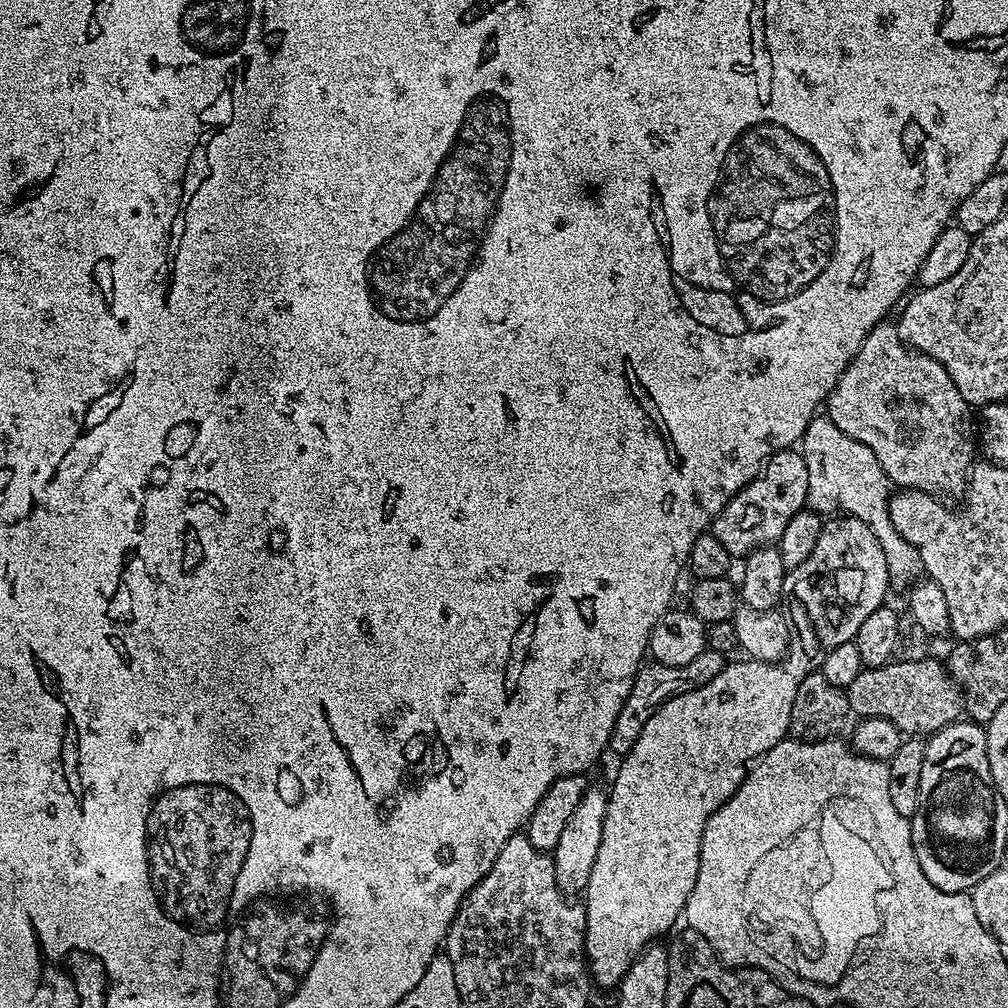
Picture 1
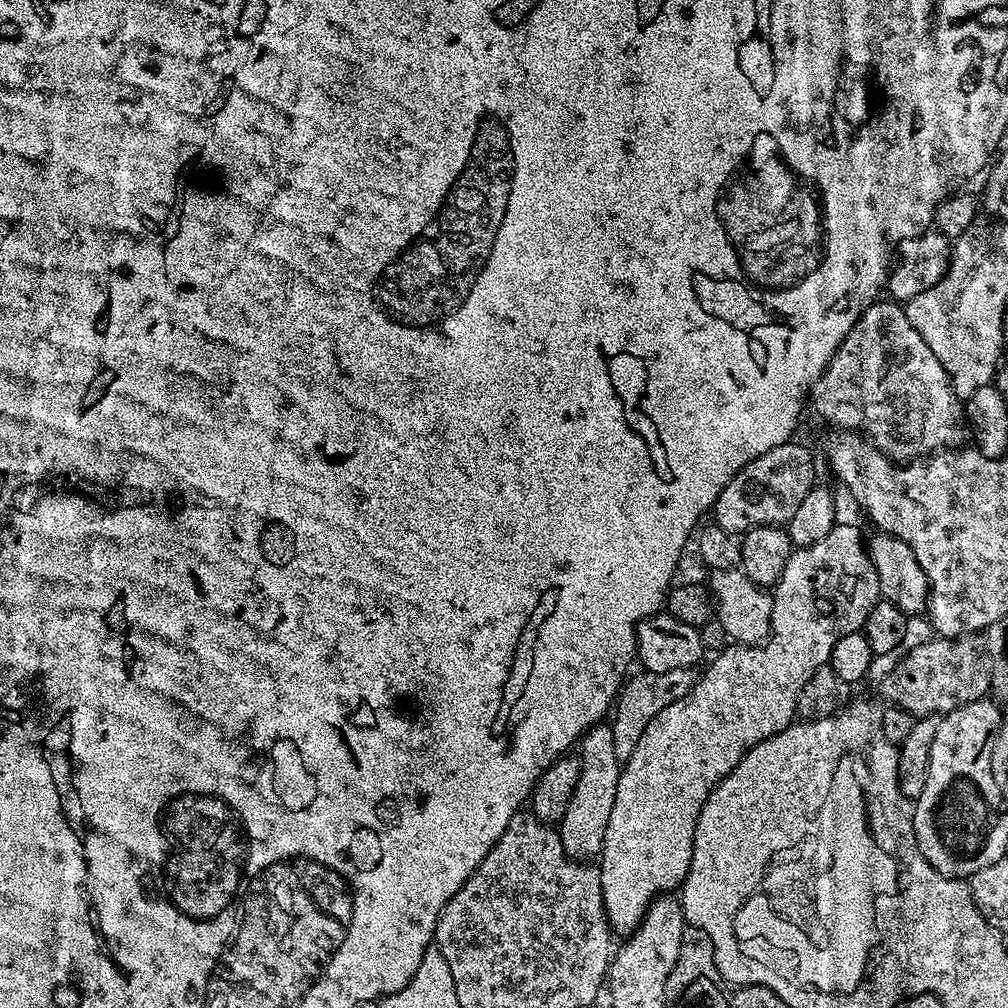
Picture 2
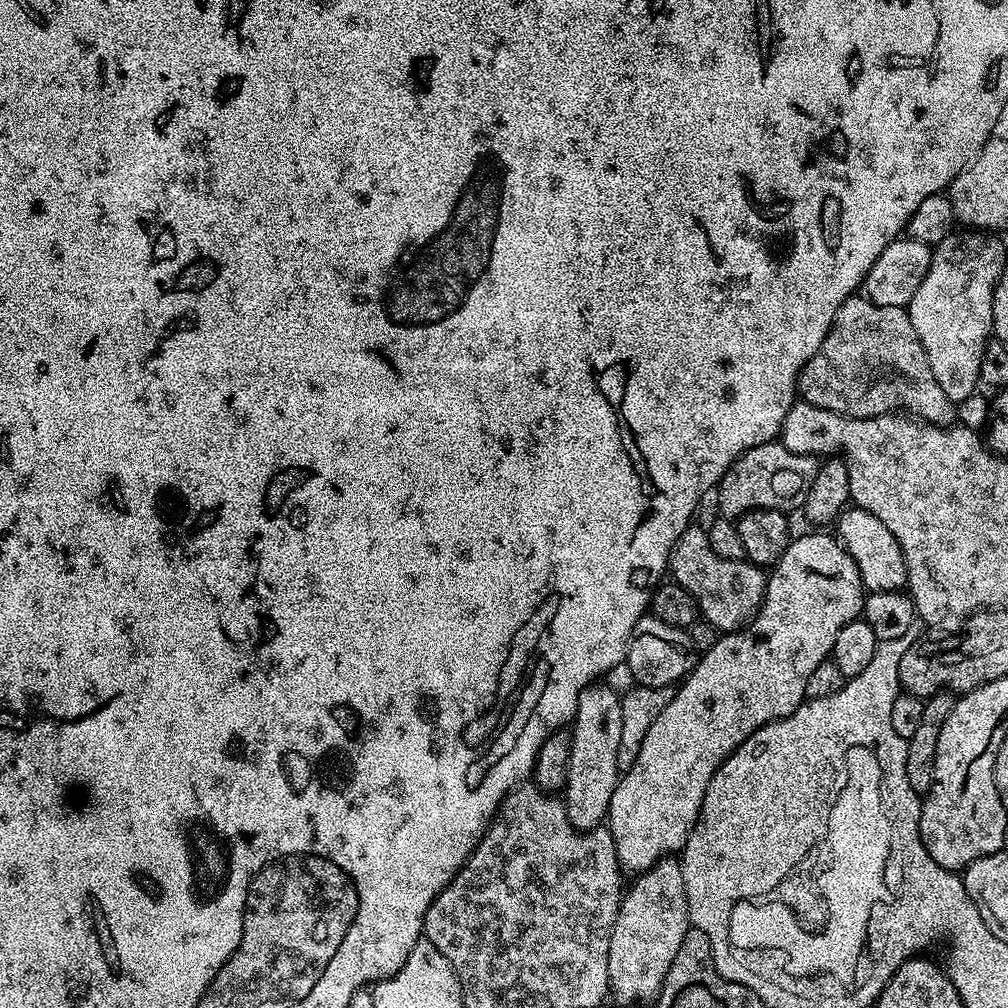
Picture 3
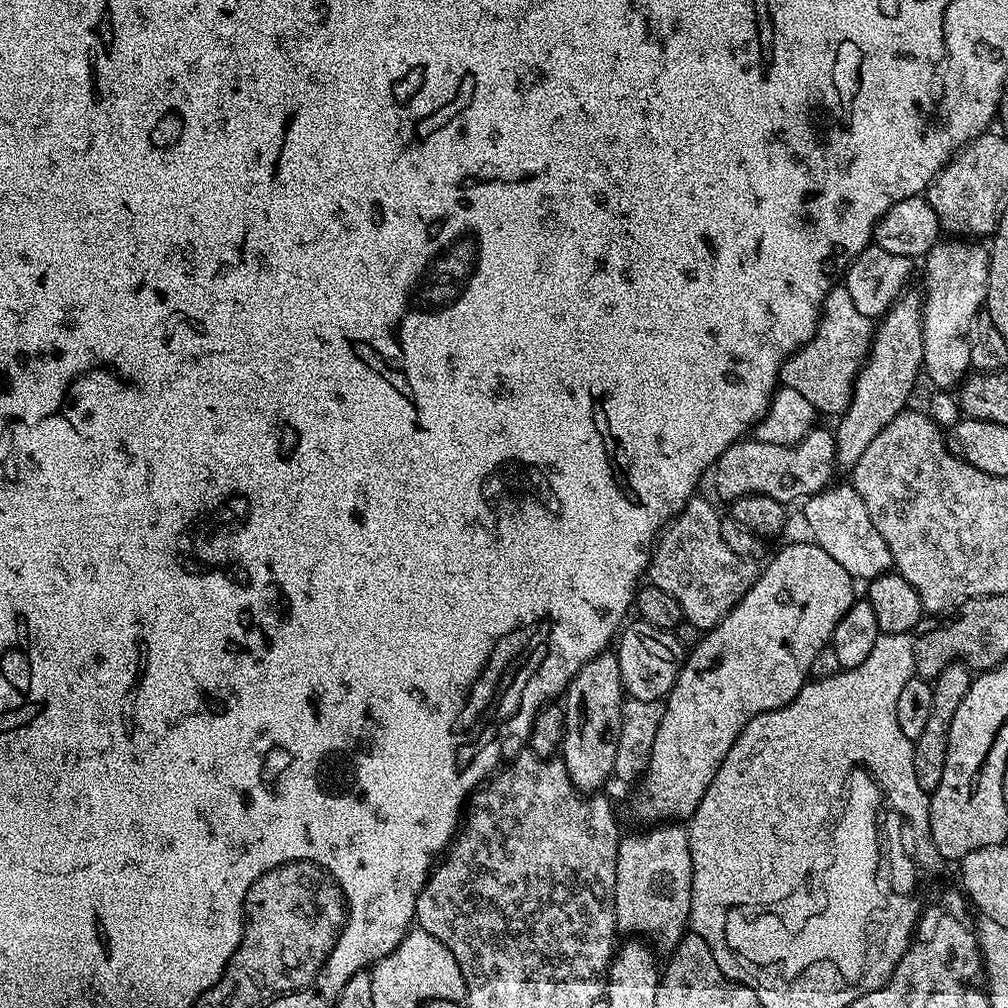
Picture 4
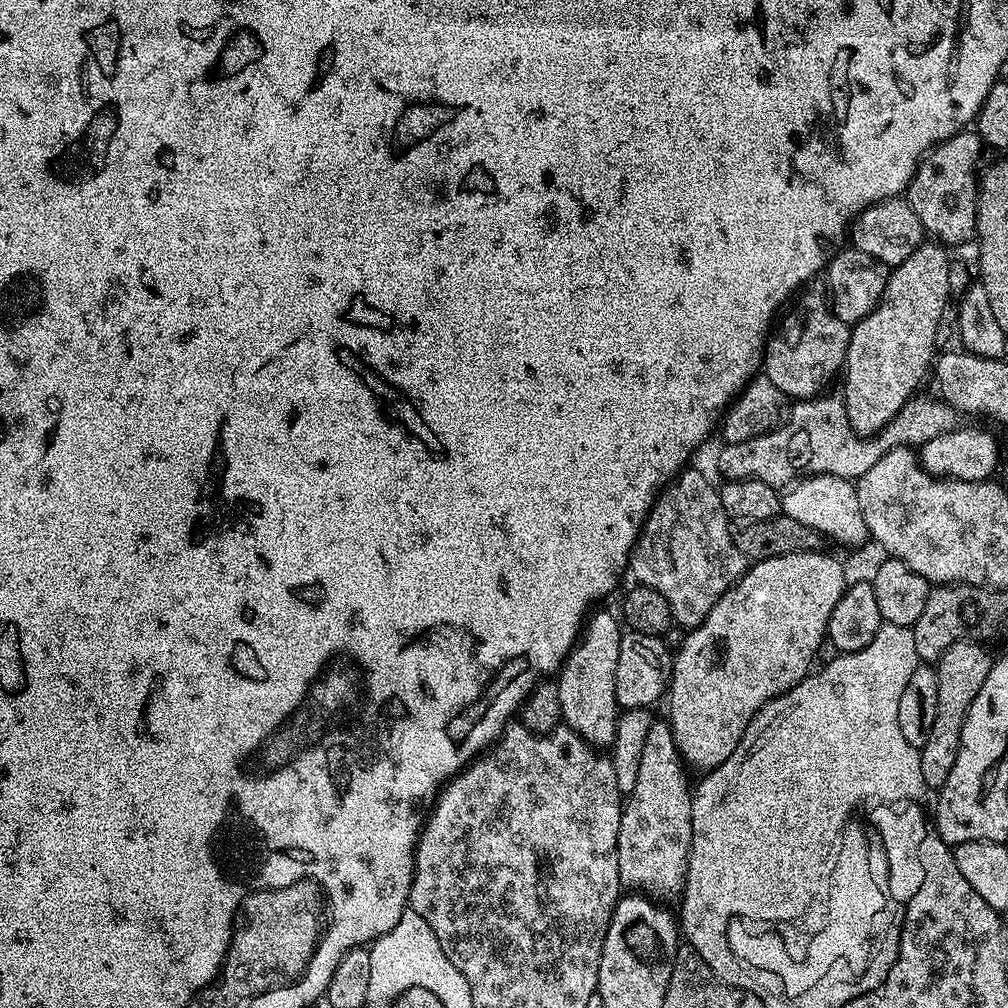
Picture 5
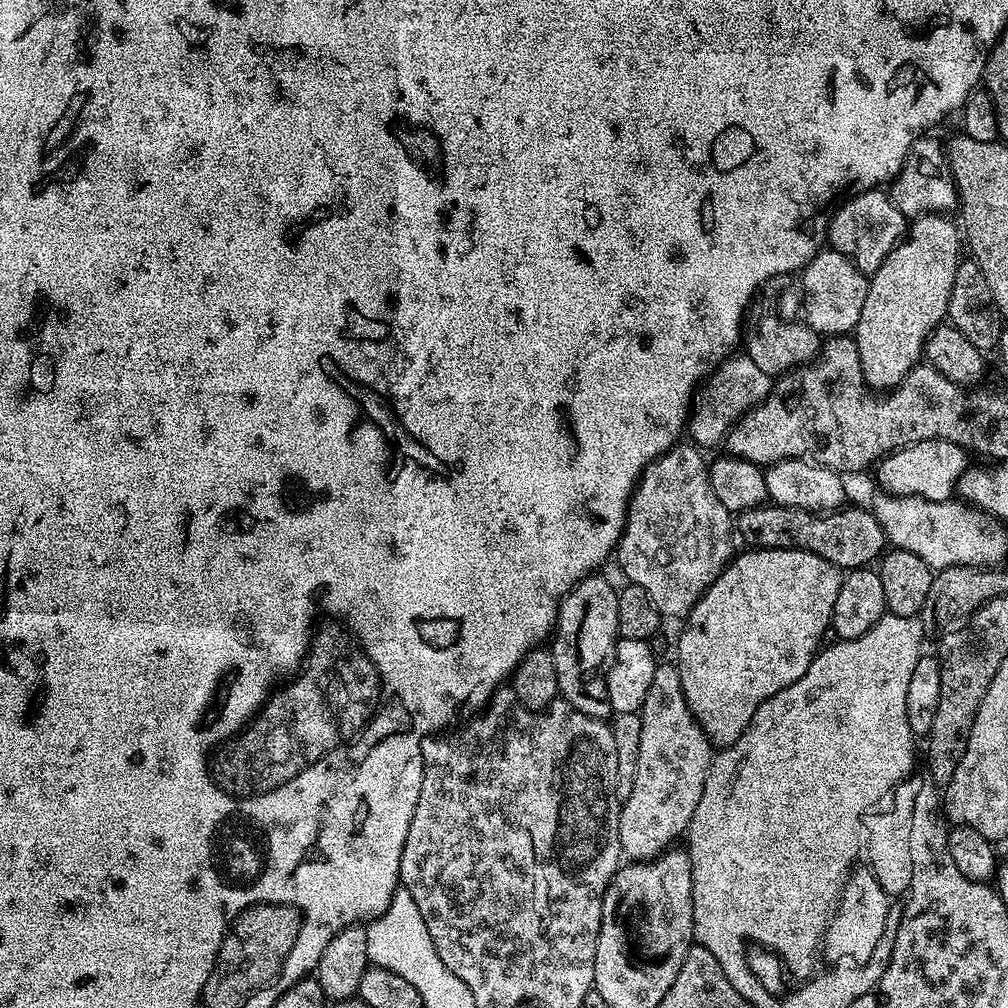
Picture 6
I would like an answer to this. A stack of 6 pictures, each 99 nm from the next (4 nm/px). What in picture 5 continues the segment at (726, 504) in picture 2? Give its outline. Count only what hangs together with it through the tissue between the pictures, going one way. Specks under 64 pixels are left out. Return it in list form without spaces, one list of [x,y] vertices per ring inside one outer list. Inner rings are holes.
[[[917,394],[876,435],[859,436],[854,426],[850,426],[843,399],[839,395],[828,395],[795,401],[787,409],[782,422],[771,432],[751,436],[746,442],[725,443],[724,449],[716,456],[721,477],[724,480],[766,482],[766,486],[777,490],[783,490],[797,478],[806,476],[841,476],[855,482],[890,450],[925,444],[930,438],[938,438],[938,434],[952,432],[958,427],[958,412],[951,405],[935,395]]]

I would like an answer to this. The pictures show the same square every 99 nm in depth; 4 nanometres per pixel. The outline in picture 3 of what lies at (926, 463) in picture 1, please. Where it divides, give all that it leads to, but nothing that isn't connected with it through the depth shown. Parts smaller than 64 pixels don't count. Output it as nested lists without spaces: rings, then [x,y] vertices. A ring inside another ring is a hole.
[[[853,294],[848,297],[846,302],[842,302],[842,306],[832,320],[830,330],[822,342],[822,346],[818,346],[814,358],[810,358],[810,362],[806,362],[806,366],[800,371],[798,396],[799,399],[806,401],[808,404],[822,406],[822,410],[834,410],[843,416],[879,416],[881,414],[896,414],[901,412],[911,414],[913,417],[923,420],[926,424],[939,424],[941,426],[951,425],[954,420],[954,401],[946,398],[946,393],[943,392],[942,386],[938,386],[938,378],[934,378],[934,370],[930,370],[930,362],[926,358],[926,350],[922,346],[922,342],[910,322],[907,308],[878,306],[874,302],[870,302],[867,296],[863,294]]]

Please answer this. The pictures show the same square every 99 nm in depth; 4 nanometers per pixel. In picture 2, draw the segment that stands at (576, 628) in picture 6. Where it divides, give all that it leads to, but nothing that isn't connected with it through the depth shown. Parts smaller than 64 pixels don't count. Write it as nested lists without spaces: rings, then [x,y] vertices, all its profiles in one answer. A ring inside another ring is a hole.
[[[601,722],[588,729],[578,741],[578,755],[578,786],[574,786],[574,794],[570,794],[570,806],[566,806],[566,814],[560,820],[558,831],[562,850],[569,858],[577,862],[588,862],[599,857],[606,838],[606,826],[610,823],[610,810],[614,810],[614,794],[618,794],[622,762],[618,754],[614,754],[611,723]]]

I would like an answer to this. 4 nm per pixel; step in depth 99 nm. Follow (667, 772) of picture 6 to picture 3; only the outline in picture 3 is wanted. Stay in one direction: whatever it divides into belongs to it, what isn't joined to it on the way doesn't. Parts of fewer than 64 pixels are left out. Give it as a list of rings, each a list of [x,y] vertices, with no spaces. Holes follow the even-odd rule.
[[[665,858],[639,873],[632,885],[620,897],[620,913],[616,915],[614,930],[610,930],[610,954],[608,955],[608,986],[611,999],[620,1004],[651,1005],[659,996],[666,974],[670,970],[670,962],[674,962],[678,954],[678,946],[682,946],[682,938],[686,938],[690,927],[688,903],[686,902],[686,886],[682,882],[682,870],[679,859]]]

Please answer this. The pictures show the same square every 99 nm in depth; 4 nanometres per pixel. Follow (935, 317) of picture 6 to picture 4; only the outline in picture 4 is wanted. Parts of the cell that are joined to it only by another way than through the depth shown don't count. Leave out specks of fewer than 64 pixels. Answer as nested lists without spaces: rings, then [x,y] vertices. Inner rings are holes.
[[[912,290],[905,291],[900,299],[892,303],[891,308],[879,317],[872,334],[872,351],[869,352],[867,360],[860,365],[860,373],[852,387],[852,401],[850,406],[835,421],[834,435],[836,438],[836,468],[839,471],[851,473],[856,465],[860,463],[866,446],[874,442],[878,430],[886,427],[893,418],[909,407],[908,399],[916,388],[916,379],[921,379],[924,367],[924,343],[922,342],[922,330],[924,329],[924,314],[922,311],[922,300]]]

